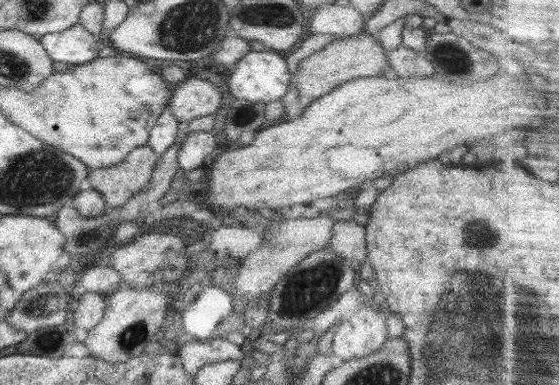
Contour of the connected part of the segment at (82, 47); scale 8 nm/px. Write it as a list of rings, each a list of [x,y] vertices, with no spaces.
[[[78,23],[62,32],[46,34],[38,37],[52,61],[60,61],[70,65],[88,63],[98,58],[97,37]]]

